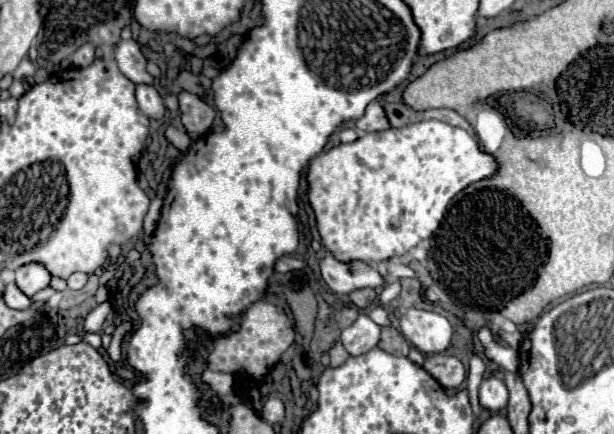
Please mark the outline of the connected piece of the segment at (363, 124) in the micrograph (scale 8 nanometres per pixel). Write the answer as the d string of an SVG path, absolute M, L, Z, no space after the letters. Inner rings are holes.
M373 101L367 105L361 119L355 121L355 127L361 131L383 131L389 129L389 121L385 121L385 111L381 109L379 101Z

